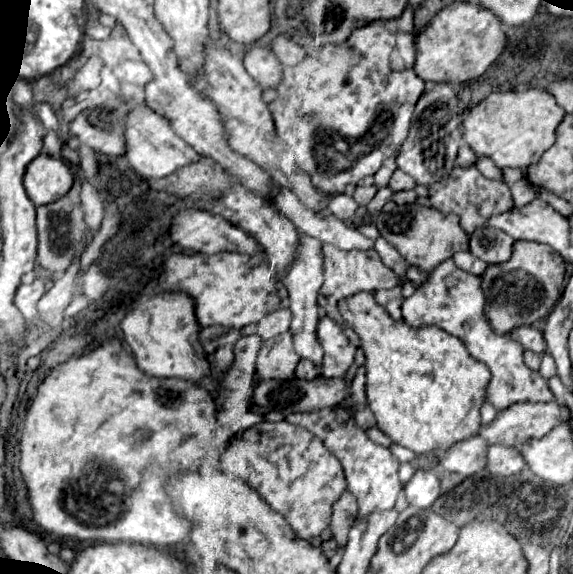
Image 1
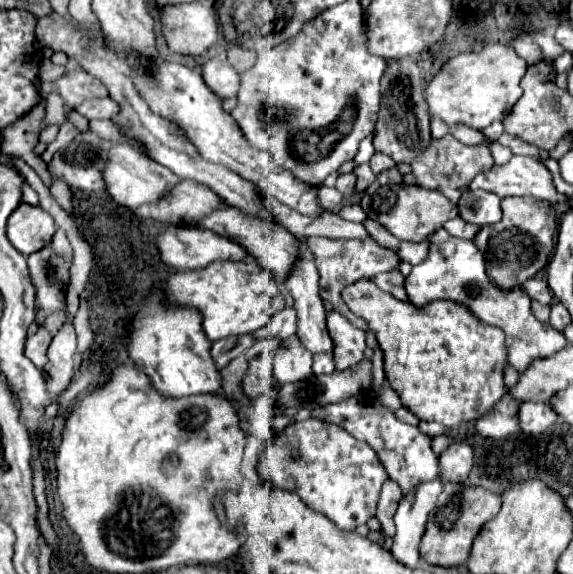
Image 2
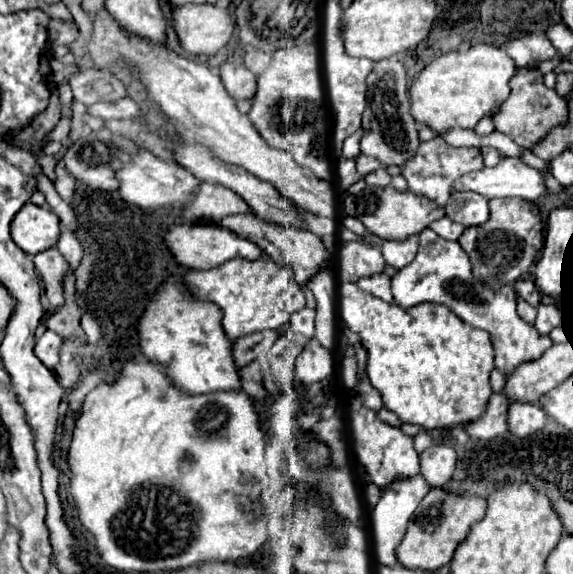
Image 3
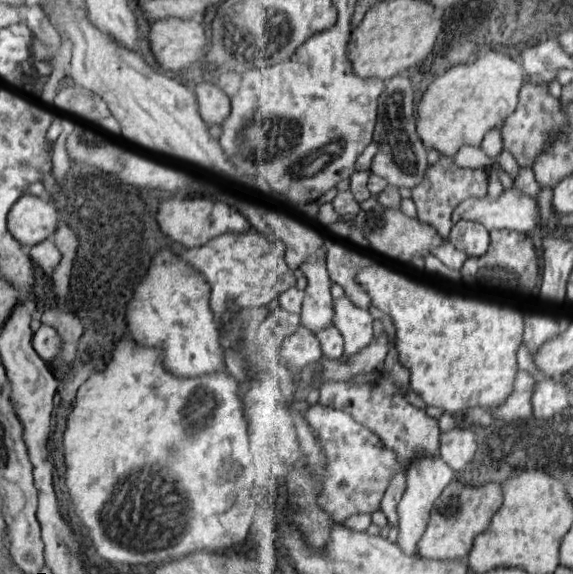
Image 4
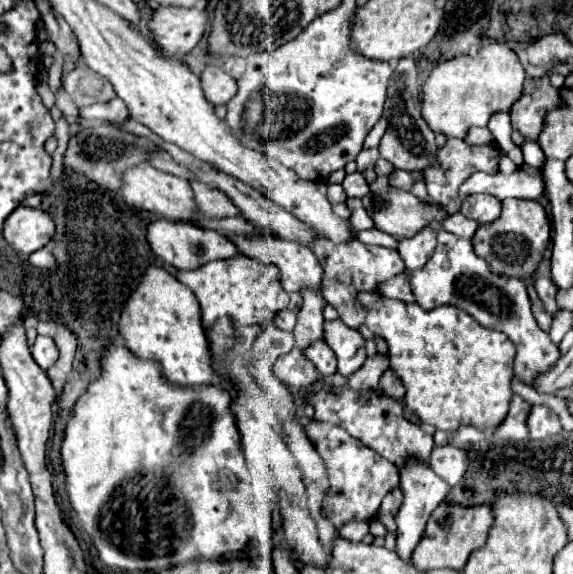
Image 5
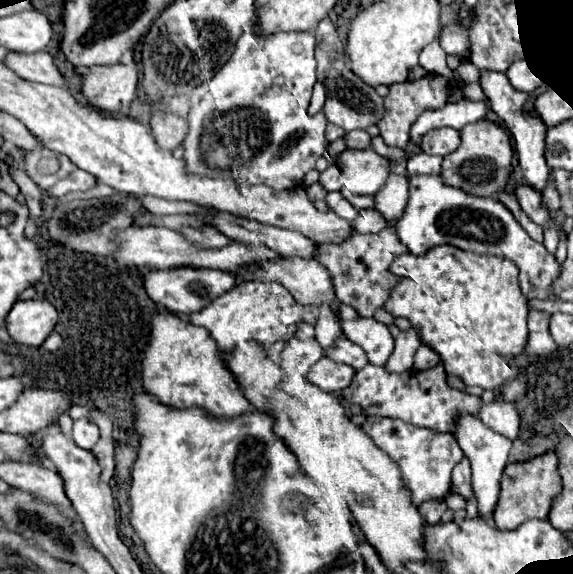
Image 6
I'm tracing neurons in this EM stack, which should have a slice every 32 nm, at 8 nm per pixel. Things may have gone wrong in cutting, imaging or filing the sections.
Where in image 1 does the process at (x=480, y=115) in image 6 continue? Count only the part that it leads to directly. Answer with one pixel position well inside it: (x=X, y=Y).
(x=537, y=223)

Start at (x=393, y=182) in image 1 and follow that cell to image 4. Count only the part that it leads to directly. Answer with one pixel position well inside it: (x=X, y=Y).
(x=376, y=183)

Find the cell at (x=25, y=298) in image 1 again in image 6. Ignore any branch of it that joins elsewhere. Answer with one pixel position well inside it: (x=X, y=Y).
(x=86, y=434)

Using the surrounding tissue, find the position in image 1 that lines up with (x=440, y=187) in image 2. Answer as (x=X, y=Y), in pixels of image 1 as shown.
(x=456, y=218)

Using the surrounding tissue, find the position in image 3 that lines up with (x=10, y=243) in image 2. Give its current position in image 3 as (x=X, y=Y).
(x=15, y=243)

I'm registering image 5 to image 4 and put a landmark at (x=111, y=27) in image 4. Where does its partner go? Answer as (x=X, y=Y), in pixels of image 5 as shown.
(x=116, y=12)

